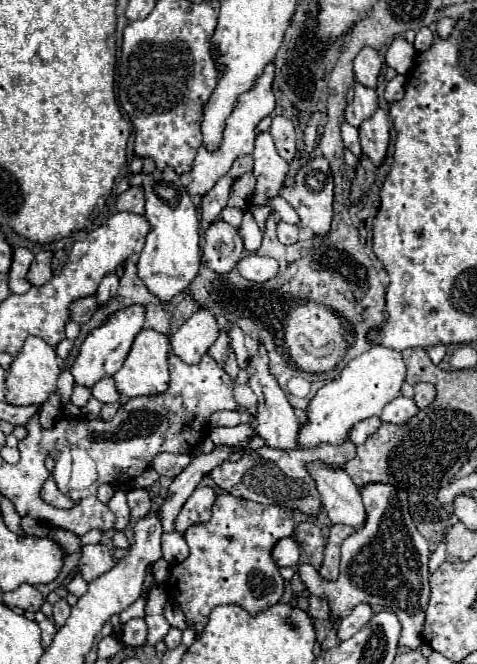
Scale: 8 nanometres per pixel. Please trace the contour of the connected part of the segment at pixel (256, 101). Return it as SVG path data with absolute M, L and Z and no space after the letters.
M268 63L262 71L262 75L254 81L252 89L242 93L238 99L236 99L236 105L230 113L230 117L226 119L226 127L224 127L224 133L222 133L222 141L220 141L220 147L216 151L208 151L204 145L198 149L196 153L196 159L194 159L194 167L190 171L190 177L192 177L192 183L186 187L188 195L190 197L204 197L220 177L224 177L232 163L242 157L242 155L248 155L252 153L252 147L254 147L254 139L256 139L256 127L258 123L272 115L274 107L276 107L276 99L274 99L274 93L272 93L272 83L274 83L274 63Z

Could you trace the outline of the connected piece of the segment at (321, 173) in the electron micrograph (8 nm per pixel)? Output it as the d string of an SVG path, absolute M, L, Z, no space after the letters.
M316 157L314 161L306 163L304 167L298 169L296 177L294 177L294 187L280 187L280 197L284 197L298 213L300 223L298 227L308 227L314 231L316 237L324 237L330 231L330 221L332 221L332 193L334 183L332 183L332 175L330 175L330 167L328 161L324 157Z

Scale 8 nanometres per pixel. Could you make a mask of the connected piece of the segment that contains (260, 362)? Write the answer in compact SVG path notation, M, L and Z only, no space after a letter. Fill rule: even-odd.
M258 343L258 351L254 357L250 357L248 367L252 369L250 381L248 385L252 387L252 391L258 397L258 413L256 413L256 433L266 441L268 447L276 447L276 449L298 449L298 433L300 433L300 425L298 419L294 415L292 405L286 399L286 393L280 389L276 377L270 373L268 369L268 353L266 347L262 343Z

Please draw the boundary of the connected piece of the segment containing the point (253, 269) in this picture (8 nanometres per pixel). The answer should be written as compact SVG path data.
M254 253L242 257L242 261L236 265L236 269L240 271L240 275L244 279L254 281L254 283L264 283L264 281L270 281L278 275L276 259L260 257L260 255L254 255Z

